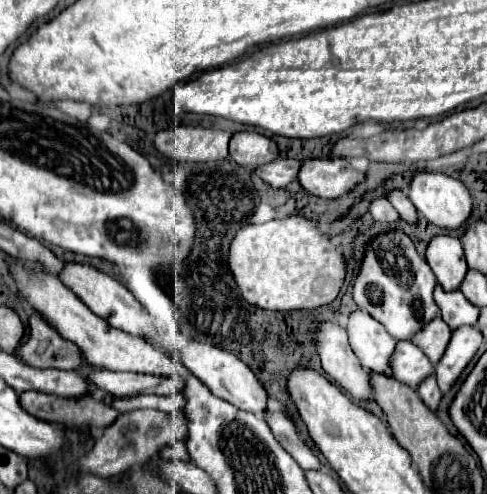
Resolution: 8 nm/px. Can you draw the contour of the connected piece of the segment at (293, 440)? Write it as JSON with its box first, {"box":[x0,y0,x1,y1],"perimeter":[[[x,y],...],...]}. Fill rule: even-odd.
{"box":[263,409,321,469],"perimeter":[[[267,409],[263,413],[265,421],[269,423],[269,429],[273,431],[273,437],[283,445],[283,449],[303,467],[303,469],[321,469],[319,459],[311,453],[311,449],[301,441],[301,437],[297,435],[295,425],[281,413],[281,411],[273,411]]]}

